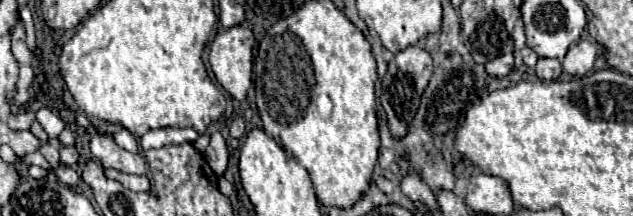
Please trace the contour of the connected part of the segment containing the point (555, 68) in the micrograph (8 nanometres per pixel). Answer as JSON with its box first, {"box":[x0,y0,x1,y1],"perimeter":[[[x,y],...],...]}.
{"box":[534,58,562,82],"perimeter":[[[540,58],[534,70],[536,70],[536,76],[538,76],[540,80],[550,82],[550,80],[558,80],[558,78],[560,78],[560,74],[562,74],[562,64],[560,64],[560,60],[556,60],[556,58]]]}

